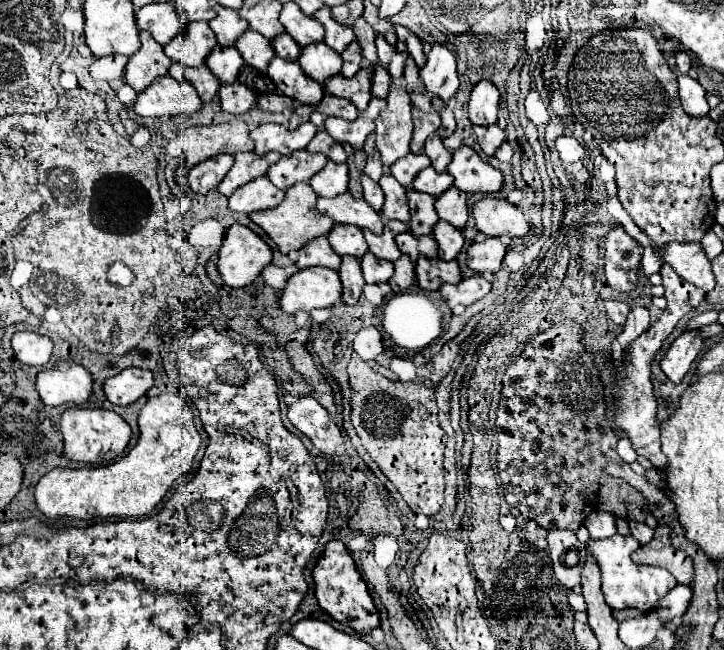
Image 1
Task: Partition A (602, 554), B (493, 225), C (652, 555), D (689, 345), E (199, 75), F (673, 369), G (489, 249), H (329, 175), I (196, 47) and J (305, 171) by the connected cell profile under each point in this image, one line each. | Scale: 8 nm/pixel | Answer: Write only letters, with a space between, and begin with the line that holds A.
A
B
C
D F
E
G
H
I
J

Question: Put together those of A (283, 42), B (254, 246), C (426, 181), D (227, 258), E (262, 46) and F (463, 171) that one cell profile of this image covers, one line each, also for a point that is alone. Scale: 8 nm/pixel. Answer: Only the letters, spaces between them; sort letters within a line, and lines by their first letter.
A
B D
C
E
F

